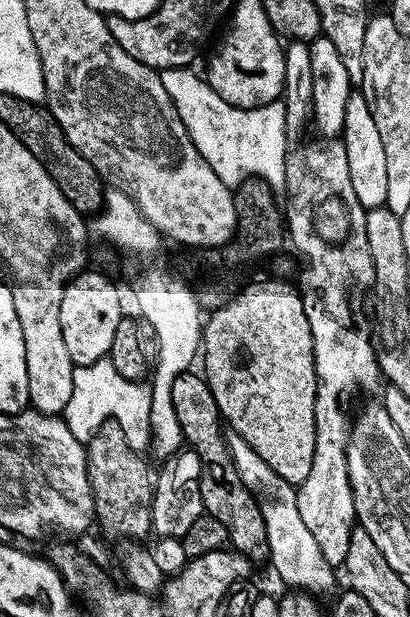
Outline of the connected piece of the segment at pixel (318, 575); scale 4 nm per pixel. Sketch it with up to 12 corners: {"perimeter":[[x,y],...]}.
{"perimeter":[[241,436],[227,448],[265,517],[269,563],[296,591],[334,592],[296,488]]}

